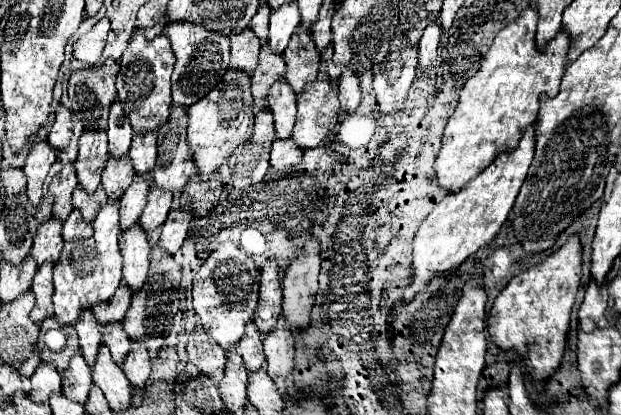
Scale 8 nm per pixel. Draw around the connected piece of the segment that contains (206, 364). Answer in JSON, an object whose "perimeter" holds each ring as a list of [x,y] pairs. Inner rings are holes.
{"perimeter":[[[199,327],[195,329],[195,333],[189,337],[187,341],[187,355],[189,355],[189,361],[193,365],[199,367],[201,373],[205,373],[211,381],[219,381],[219,377],[223,375],[223,369],[225,369],[225,355],[223,355],[223,349],[219,347],[219,343],[205,335]]]}

